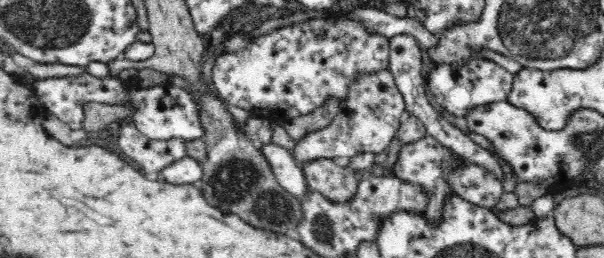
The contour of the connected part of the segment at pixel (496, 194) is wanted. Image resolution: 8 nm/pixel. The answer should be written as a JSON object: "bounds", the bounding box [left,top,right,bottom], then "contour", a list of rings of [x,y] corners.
{"bounds":[448,162,504,212],"contour":[[[464,162],[462,168],[454,170],[448,176],[448,180],[458,198],[462,198],[464,202],[470,202],[472,206],[486,208],[490,212],[494,212],[496,204],[504,196],[504,184],[492,178],[490,172],[480,170],[478,166],[472,166],[468,162]]]}

